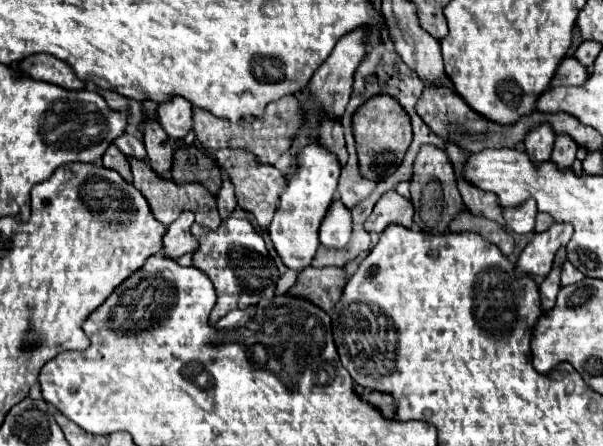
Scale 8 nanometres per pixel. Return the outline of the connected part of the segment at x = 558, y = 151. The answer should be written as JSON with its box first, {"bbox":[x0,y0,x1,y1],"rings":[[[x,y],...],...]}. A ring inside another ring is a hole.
{"bbox":[551,134,577,170],"rings":[[[559,134],[555,138],[555,146],[553,146],[553,156],[551,160],[563,170],[563,168],[569,168],[575,160],[575,152],[577,152],[577,144],[573,142],[573,138],[569,138],[567,134]]]}

